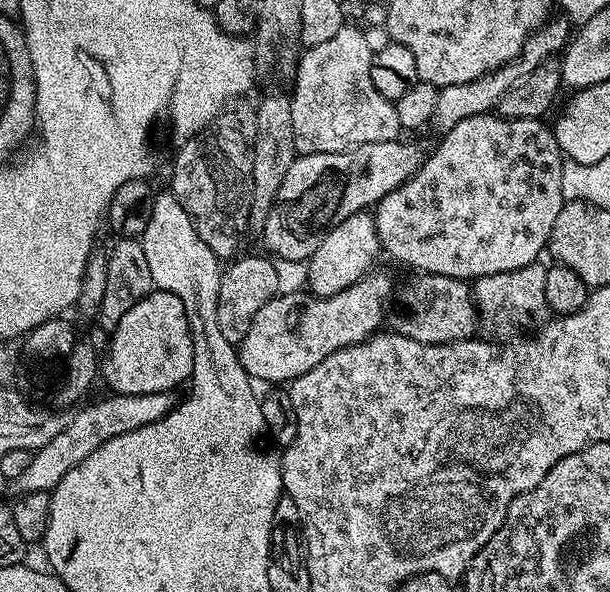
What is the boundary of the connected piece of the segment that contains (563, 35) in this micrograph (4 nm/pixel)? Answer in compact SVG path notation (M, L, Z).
M552 17L527 38L521 53L513 61L509 61L498 67L497 70L485 73L473 81L465 81L461 85L440 87L430 126L436 127L436 132L442 133L453 129L453 125L458 125L460 121L465 121L465 117L477 117L494 112L499 106L501 97L505 97L505 93L509 93L509 89L516 87L529 73L533 73L533 69L537 69L537 65L558 56L566 48L572 34L572 24L566 18Z

